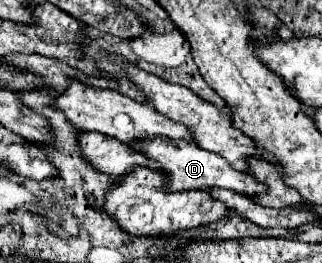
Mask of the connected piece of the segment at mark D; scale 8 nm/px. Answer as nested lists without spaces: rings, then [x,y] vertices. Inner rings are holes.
[[[156,137],[152,141],[134,143],[132,147],[146,153],[148,159],[152,159],[152,161],[156,161],[164,167],[166,177],[170,179],[170,189],[172,191],[208,191],[208,189],[220,187],[220,189],[230,189],[230,191],[236,191],[236,193],[244,193],[248,197],[262,195],[262,193],[268,191],[268,185],[262,185],[250,173],[238,173],[216,153],[200,149],[198,145],[188,143],[188,141],[172,141],[172,139]]]

